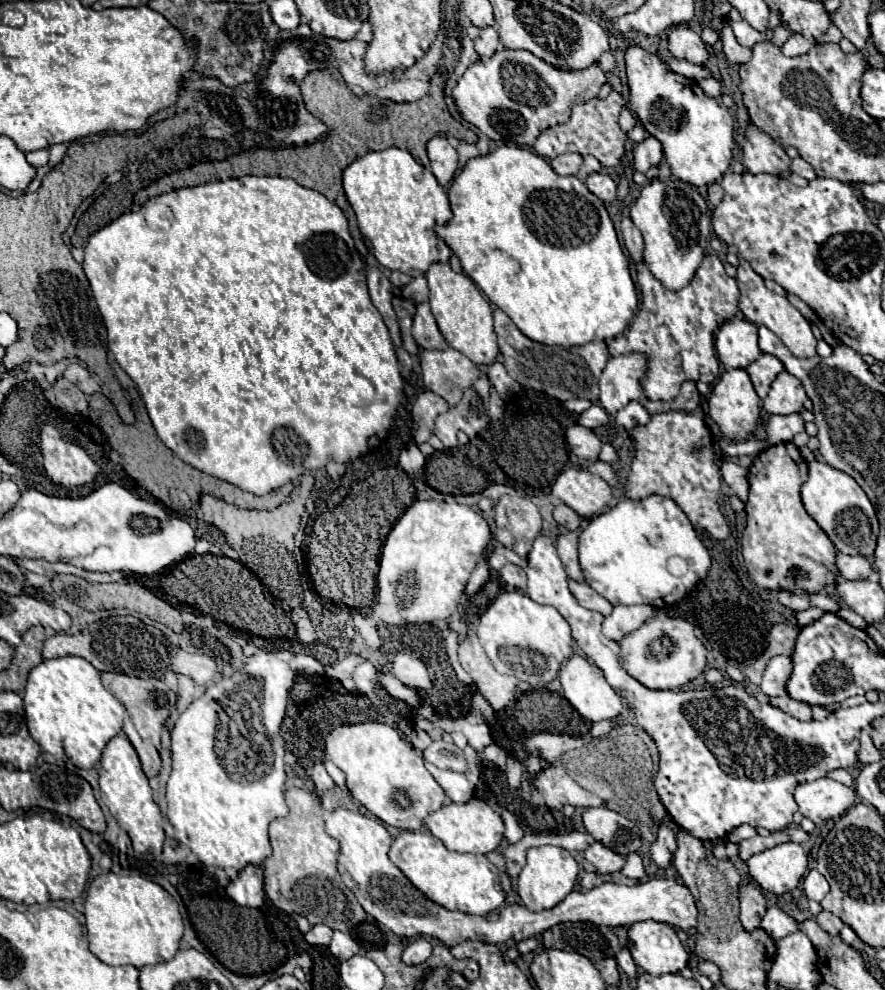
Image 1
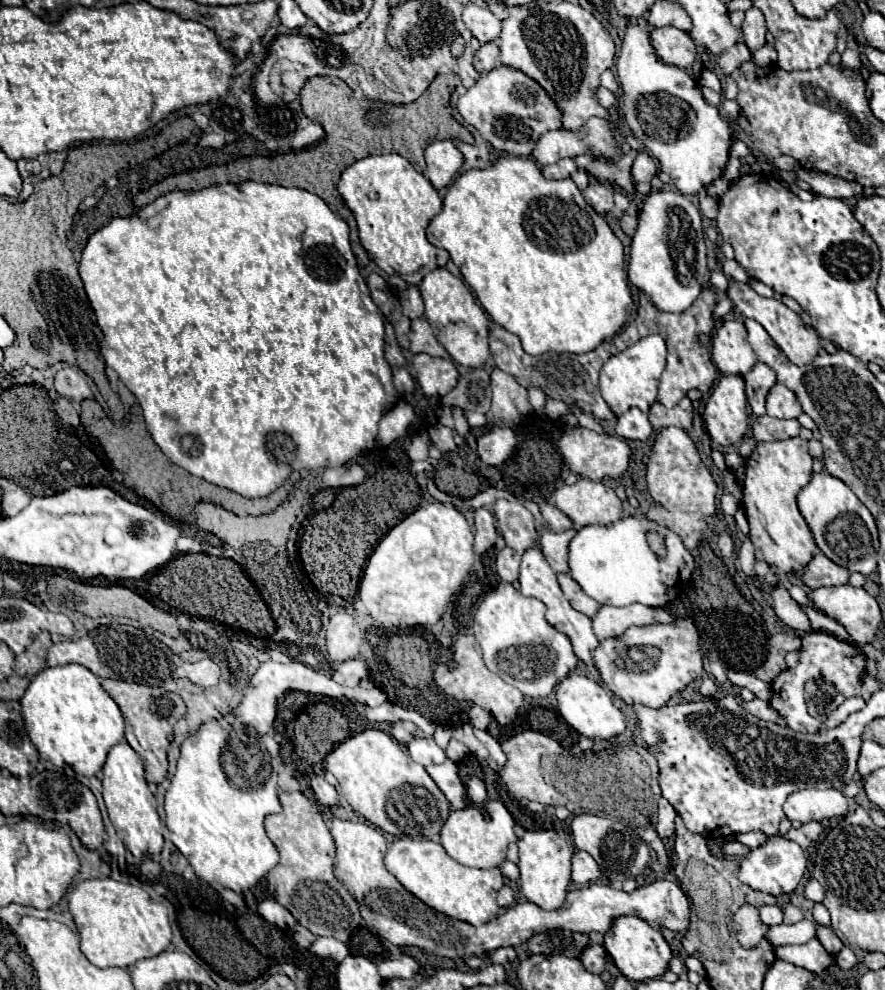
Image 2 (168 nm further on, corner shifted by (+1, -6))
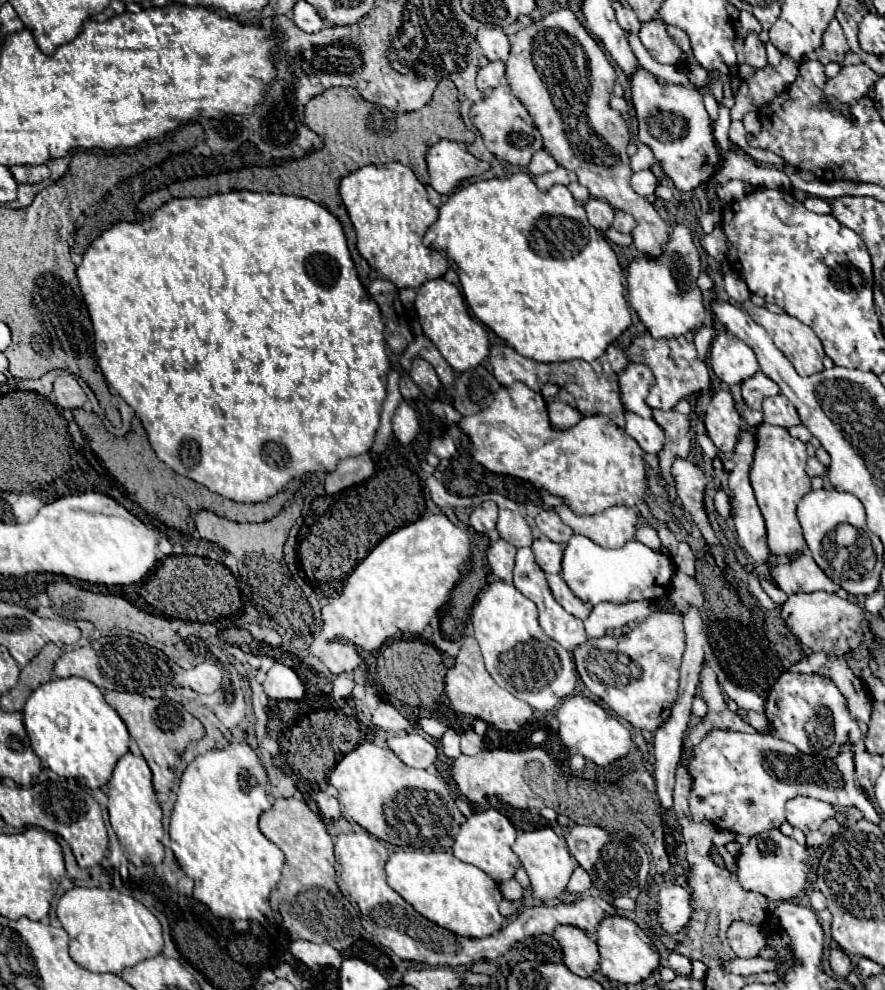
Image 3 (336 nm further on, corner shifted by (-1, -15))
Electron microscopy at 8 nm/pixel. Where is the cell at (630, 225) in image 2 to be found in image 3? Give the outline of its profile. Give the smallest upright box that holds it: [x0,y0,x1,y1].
[613,211,635,233]

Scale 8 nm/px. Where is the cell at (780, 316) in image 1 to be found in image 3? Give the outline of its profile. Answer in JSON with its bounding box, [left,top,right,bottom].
[743,301,825,375]

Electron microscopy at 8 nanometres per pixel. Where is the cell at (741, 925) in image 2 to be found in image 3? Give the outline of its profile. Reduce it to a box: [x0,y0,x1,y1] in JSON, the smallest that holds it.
[727,921,767,957]

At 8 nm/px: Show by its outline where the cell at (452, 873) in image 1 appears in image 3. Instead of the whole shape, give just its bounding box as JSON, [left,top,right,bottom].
[387,847,501,937]

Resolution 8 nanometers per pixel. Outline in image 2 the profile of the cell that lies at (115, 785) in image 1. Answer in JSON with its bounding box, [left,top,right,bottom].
[103,740,163,860]

